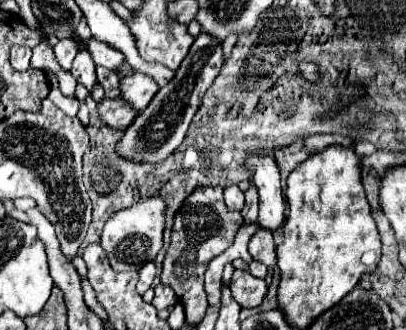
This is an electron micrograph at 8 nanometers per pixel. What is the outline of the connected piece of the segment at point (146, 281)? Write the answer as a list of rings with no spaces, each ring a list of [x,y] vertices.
[[[154,262],[144,264],[144,266],[140,268],[138,276],[140,276],[140,278],[138,278],[136,290],[138,290],[138,294],[144,294],[144,292],[152,286],[152,280],[154,280],[154,276],[156,276],[156,266],[154,266]]]

